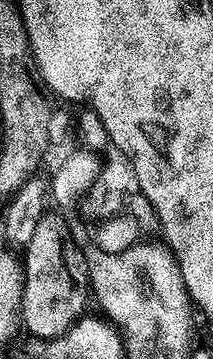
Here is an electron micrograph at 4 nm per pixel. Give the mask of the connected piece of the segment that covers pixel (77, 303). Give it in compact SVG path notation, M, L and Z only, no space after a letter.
M47 213L42 217L23 255L25 284L20 322L40 341L58 339L86 314L85 306L91 303L89 266L65 224L64 214Z

